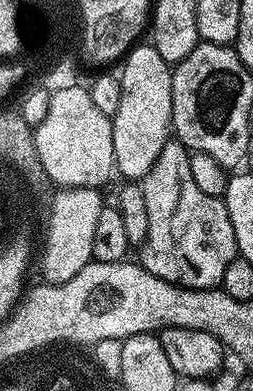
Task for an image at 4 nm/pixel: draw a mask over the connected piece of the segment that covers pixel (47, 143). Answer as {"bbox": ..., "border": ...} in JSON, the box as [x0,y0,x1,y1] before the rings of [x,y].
{"bbox":[32,87,114,188],"border":[[[88,87],[59,90],[52,93],[47,116],[43,122],[32,129],[34,142],[41,150],[42,160],[45,166],[56,176],[57,180],[65,181],[66,188],[96,188],[109,180],[109,175],[114,175],[114,158],[112,148],[112,124],[111,117],[95,107],[91,102],[91,94]]]}

